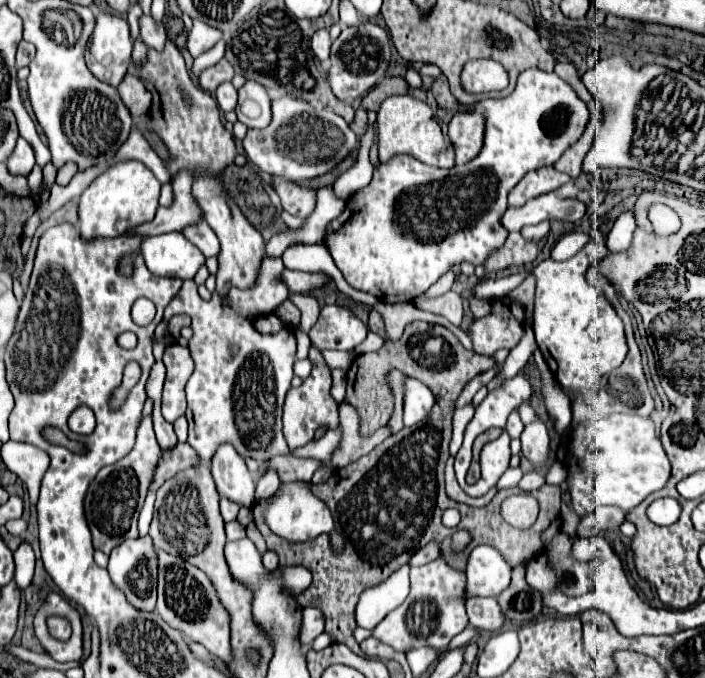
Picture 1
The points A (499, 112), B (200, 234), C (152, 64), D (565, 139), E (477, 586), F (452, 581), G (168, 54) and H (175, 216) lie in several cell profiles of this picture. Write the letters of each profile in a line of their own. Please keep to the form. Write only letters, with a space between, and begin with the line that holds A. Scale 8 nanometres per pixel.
A D
B
C G
E
F
H

